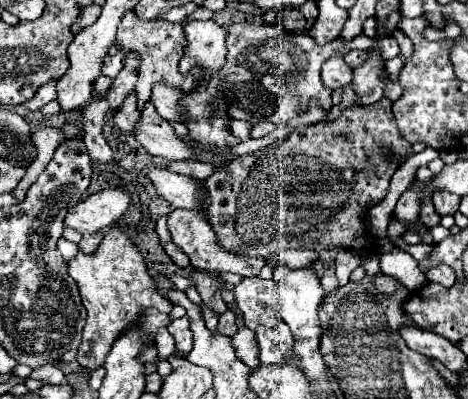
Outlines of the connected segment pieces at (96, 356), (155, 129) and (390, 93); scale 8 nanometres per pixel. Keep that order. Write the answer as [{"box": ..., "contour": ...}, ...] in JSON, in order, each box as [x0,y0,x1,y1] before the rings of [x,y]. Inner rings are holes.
[{"box":[68,228,172,372],"contour":[[[112,228],[102,238],[102,244],[94,252],[94,256],[78,252],[78,256],[68,262],[68,272],[78,282],[82,304],[88,310],[84,338],[82,346],[78,348],[76,360],[82,368],[90,372],[98,370],[104,364],[116,338],[134,328],[146,308],[156,308],[158,312],[172,310],[172,304],[156,290],[156,284],[148,276],[142,254],[120,228]]]},{"box":[136,102,226,168],"contour":[[[148,102],[142,110],[140,122],[136,126],[136,140],[152,156],[162,156],[166,160],[198,160],[208,162],[214,168],[222,168],[226,164],[226,158],[222,154],[206,150],[202,146],[190,146],[180,136],[176,136],[170,122],[158,116],[152,102]]]},{"box":[382,70,402,102],"contour":[[[382,70],[382,82],[386,84],[386,88],[384,88],[384,96],[386,96],[390,102],[396,102],[396,100],[402,96],[402,86],[400,86],[398,82],[388,80],[386,70]]]}]

